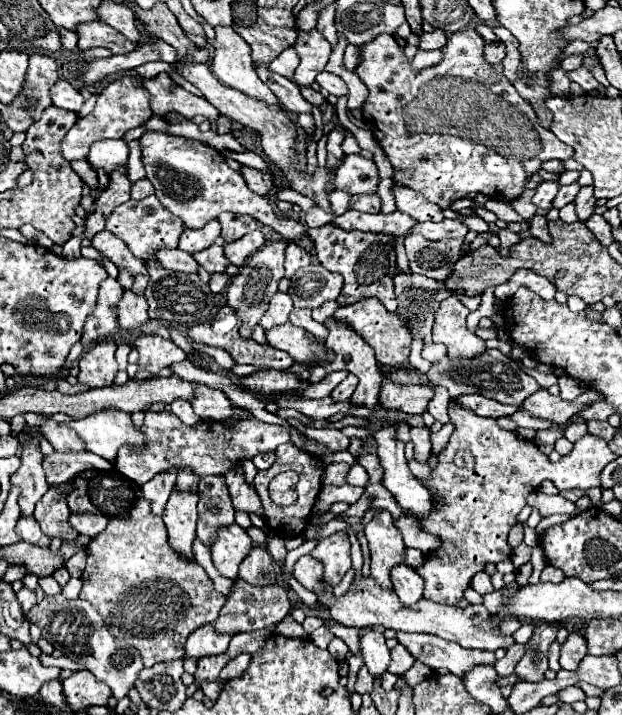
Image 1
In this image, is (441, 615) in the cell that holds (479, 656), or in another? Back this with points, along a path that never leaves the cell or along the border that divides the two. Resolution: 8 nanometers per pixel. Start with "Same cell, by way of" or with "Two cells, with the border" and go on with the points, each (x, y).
Two cells, with the border (396, 631), (433, 634), (444, 640), (457, 642), (462, 648), (494, 652)

